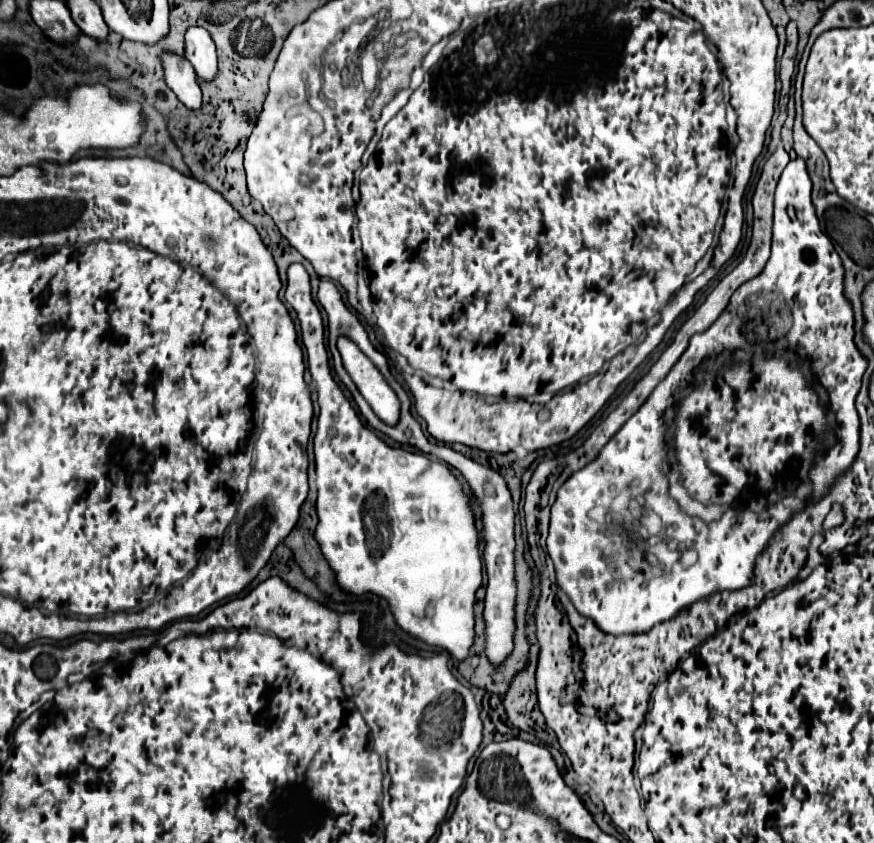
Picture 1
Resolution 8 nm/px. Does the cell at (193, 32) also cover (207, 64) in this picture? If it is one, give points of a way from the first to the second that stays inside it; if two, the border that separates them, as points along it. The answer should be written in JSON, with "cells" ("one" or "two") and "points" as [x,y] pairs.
{"cells":"one","points":[[200,48]]}

